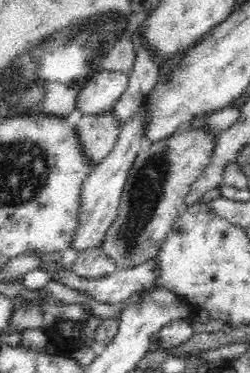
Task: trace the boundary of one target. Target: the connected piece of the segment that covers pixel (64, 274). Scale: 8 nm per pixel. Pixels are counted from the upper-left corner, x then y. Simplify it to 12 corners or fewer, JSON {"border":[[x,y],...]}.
{"border":[[154,258],[100,279],[70,270],[52,279],[100,303],[118,305],[155,287]]}

